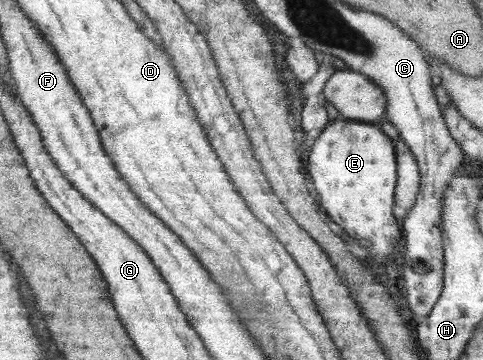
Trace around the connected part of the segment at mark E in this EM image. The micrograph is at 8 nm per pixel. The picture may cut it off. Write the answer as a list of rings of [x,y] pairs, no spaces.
[[[338,119],[330,123],[319,136],[313,149],[306,151],[306,172],[313,177],[311,183],[321,205],[332,221],[339,224],[347,235],[355,239],[370,241],[368,260],[376,271],[381,271],[383,260],[397,249],[399,241],[404,238],[404,230],[393,215],[395,207],[395,187],[398,184],[398,161],[396,144],[375,123],[357,120]]]

